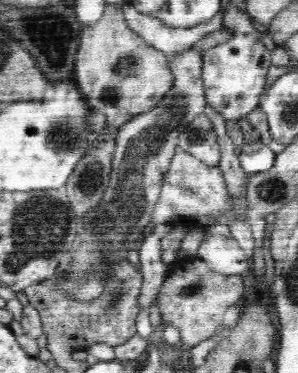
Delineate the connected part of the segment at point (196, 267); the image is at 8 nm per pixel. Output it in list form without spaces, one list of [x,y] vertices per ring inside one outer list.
[[[198,257],[181,259],[171,268],[157,295],[158,309],[161,313],[161,329],[174,325],[181,333],[184,349],[193,348],[201,341],[214,335],[222,326],[224,313],[230,305],[240,303],[244,295],[244,281],[240,275],[222,275],[210,269],[205,261]]]

